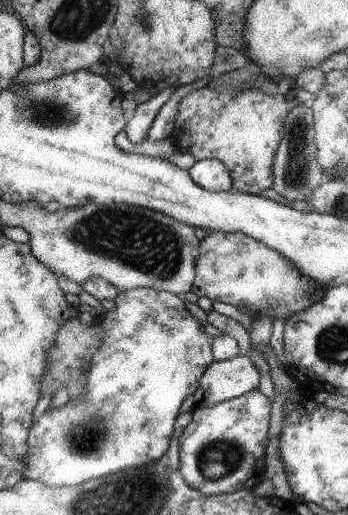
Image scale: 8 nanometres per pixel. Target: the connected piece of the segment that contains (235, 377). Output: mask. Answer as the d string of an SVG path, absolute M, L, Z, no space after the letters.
M245 356L230 360L215 360L201 378L197 399L219 403L235 399L259 387L261 373Z

